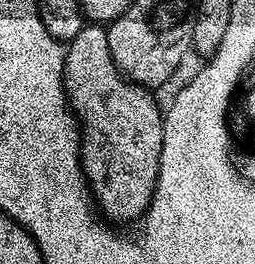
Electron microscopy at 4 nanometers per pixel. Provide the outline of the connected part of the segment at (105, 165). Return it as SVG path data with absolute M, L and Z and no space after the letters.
M100 24L84 25L82 32L78 32L78 36L74 36L74 40L67 43L64 55L64 91L68 93L68 104L71 106L72 111L75 112L76 120L80 124L80 165L84 168L84 179L88 182L88 188L92 192L99 213L105 219L113 218L113 220L108 219L113 223L132 221L132 223L135 223L143 218L145 212L148 211L148 206L152 202L157 183L160 181L160 158L164 155L164 115L162 113L162 106L156 103L156 98L152 95L155 93L149 87L140 86L136 82L132 82L120 71L118 64L114 64L114 56L110 56L110 40L108 39L107 29Z

